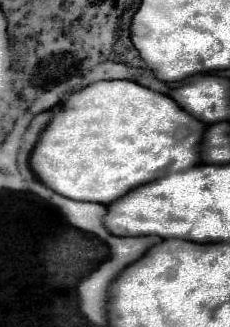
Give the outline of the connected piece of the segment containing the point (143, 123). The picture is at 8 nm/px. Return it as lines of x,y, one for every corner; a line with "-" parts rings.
95,82
73,94
53,116
31,154
31,166
55,192
107,206
141,184
199,166
205,128
173,98
137,82

